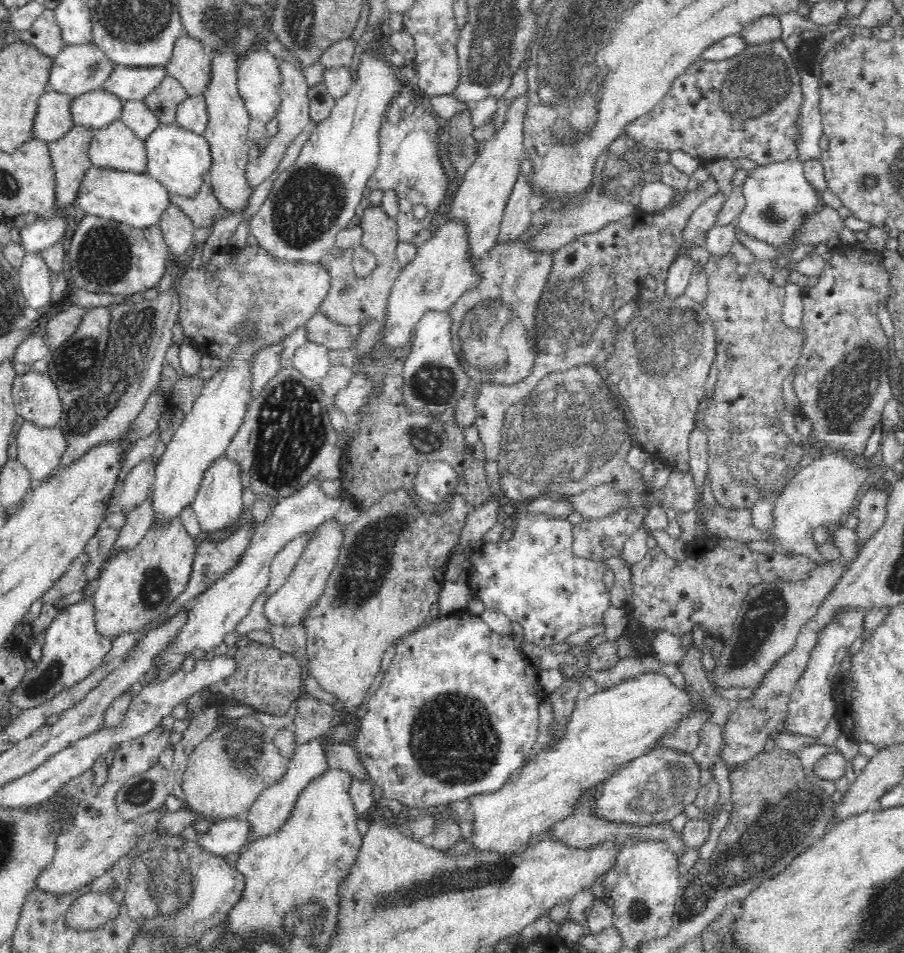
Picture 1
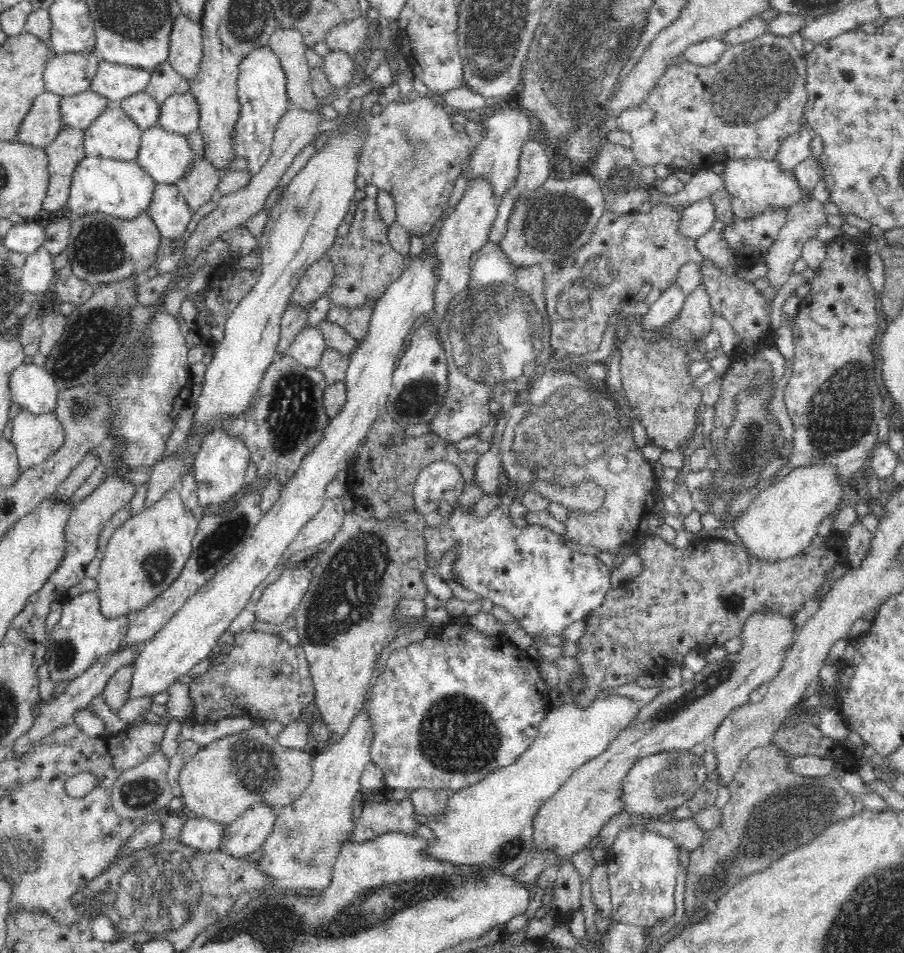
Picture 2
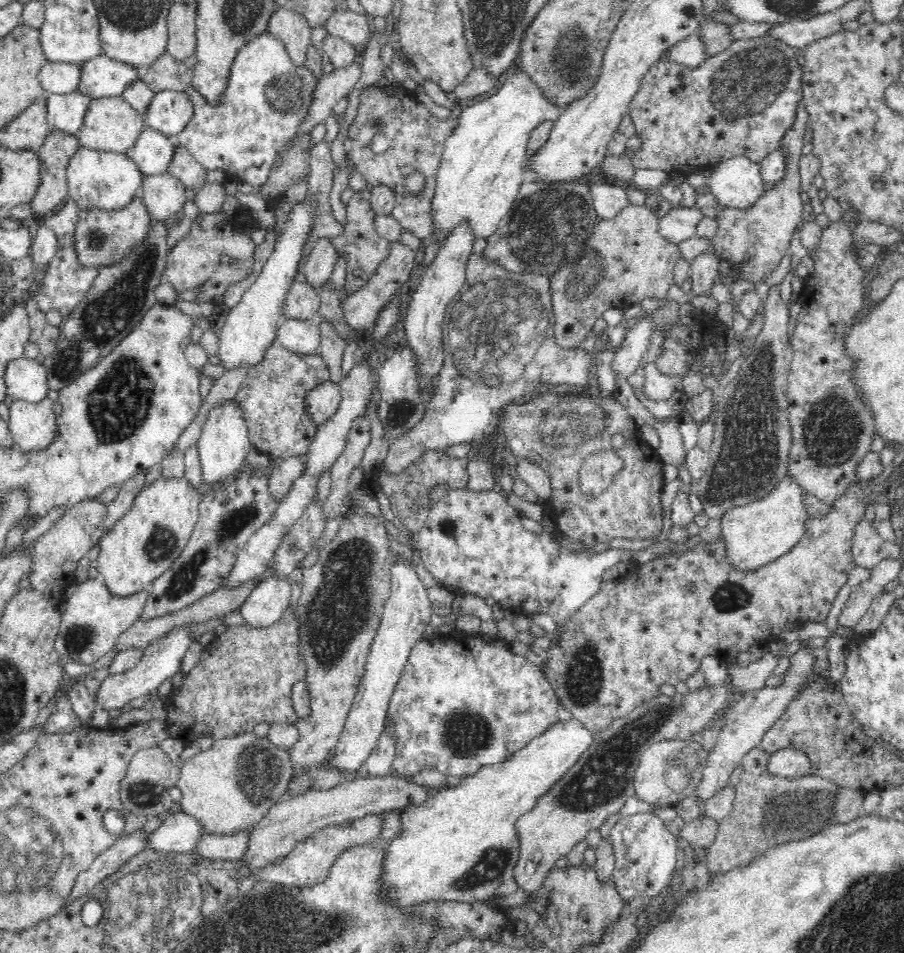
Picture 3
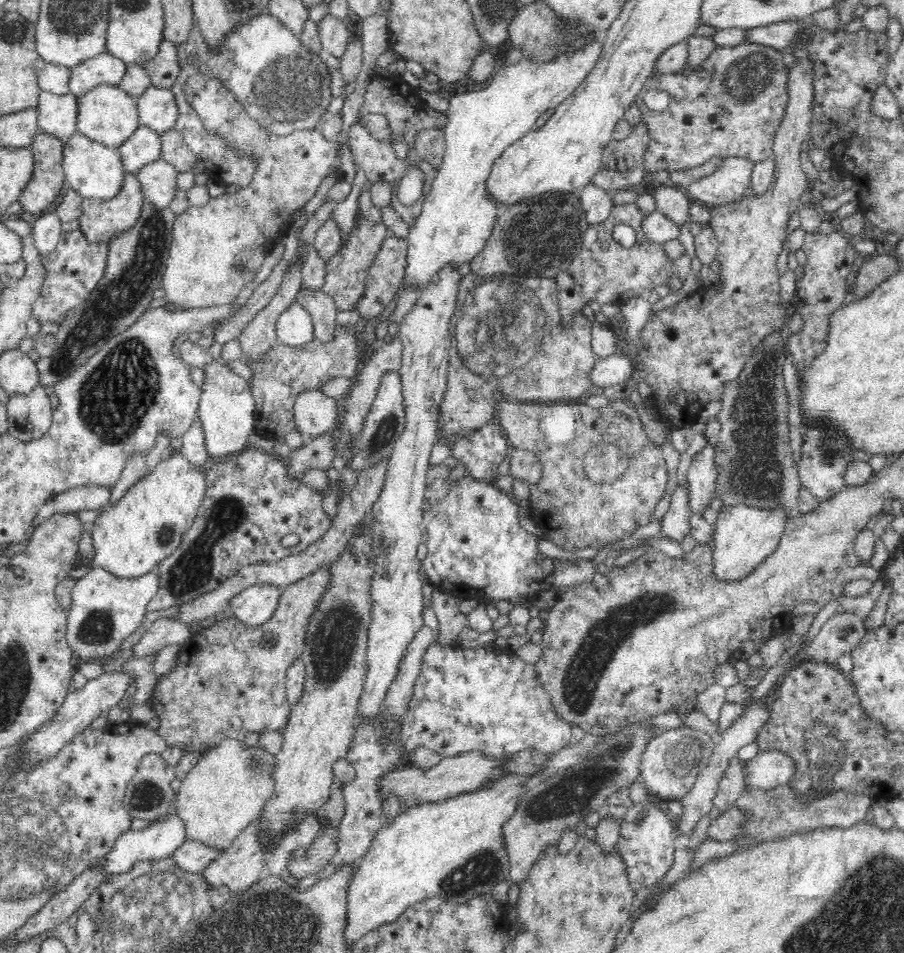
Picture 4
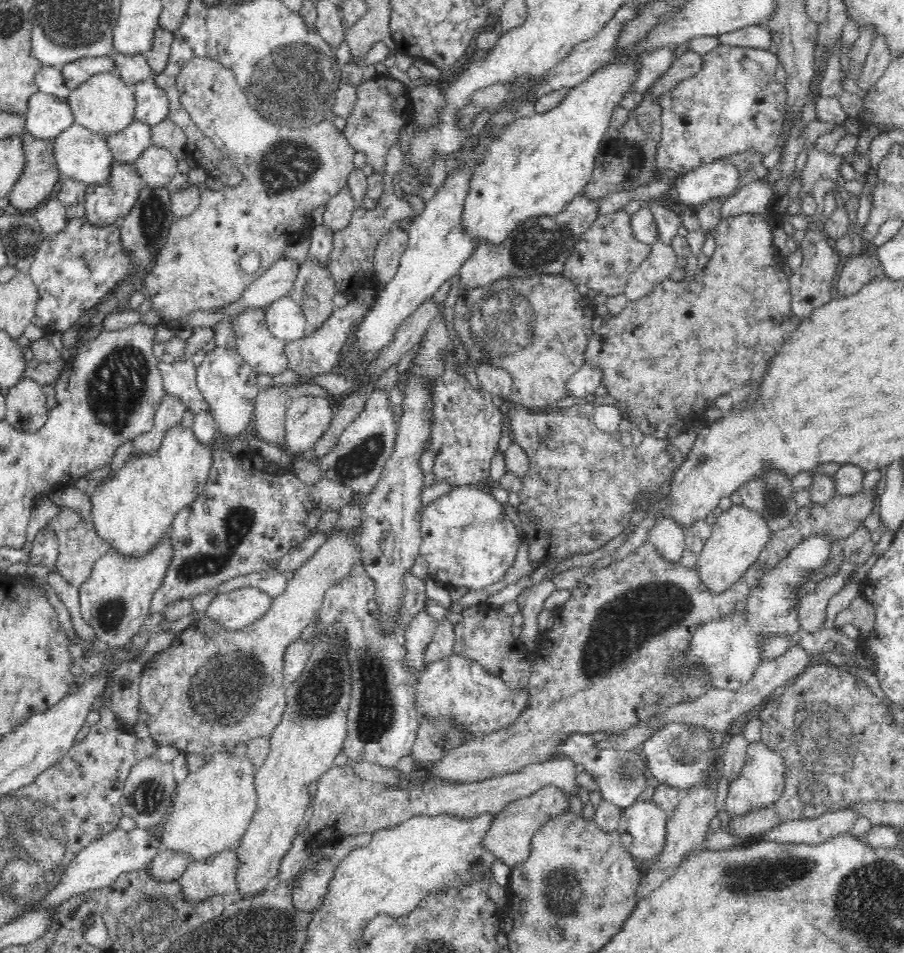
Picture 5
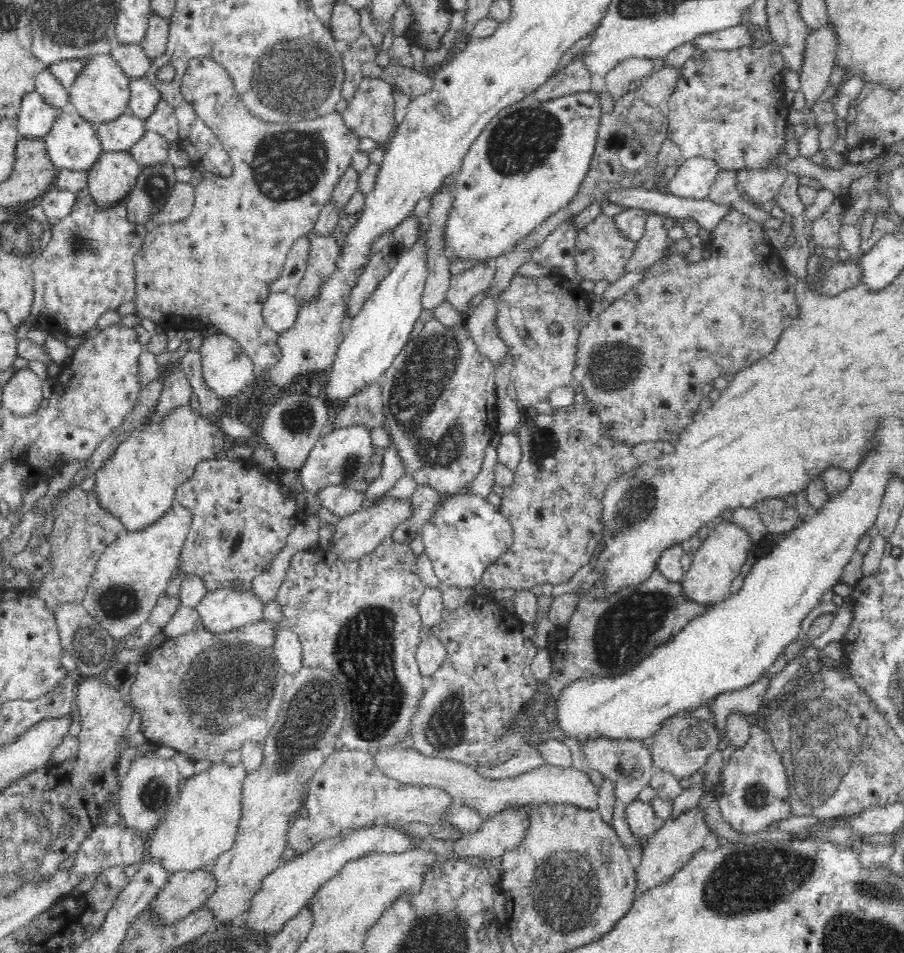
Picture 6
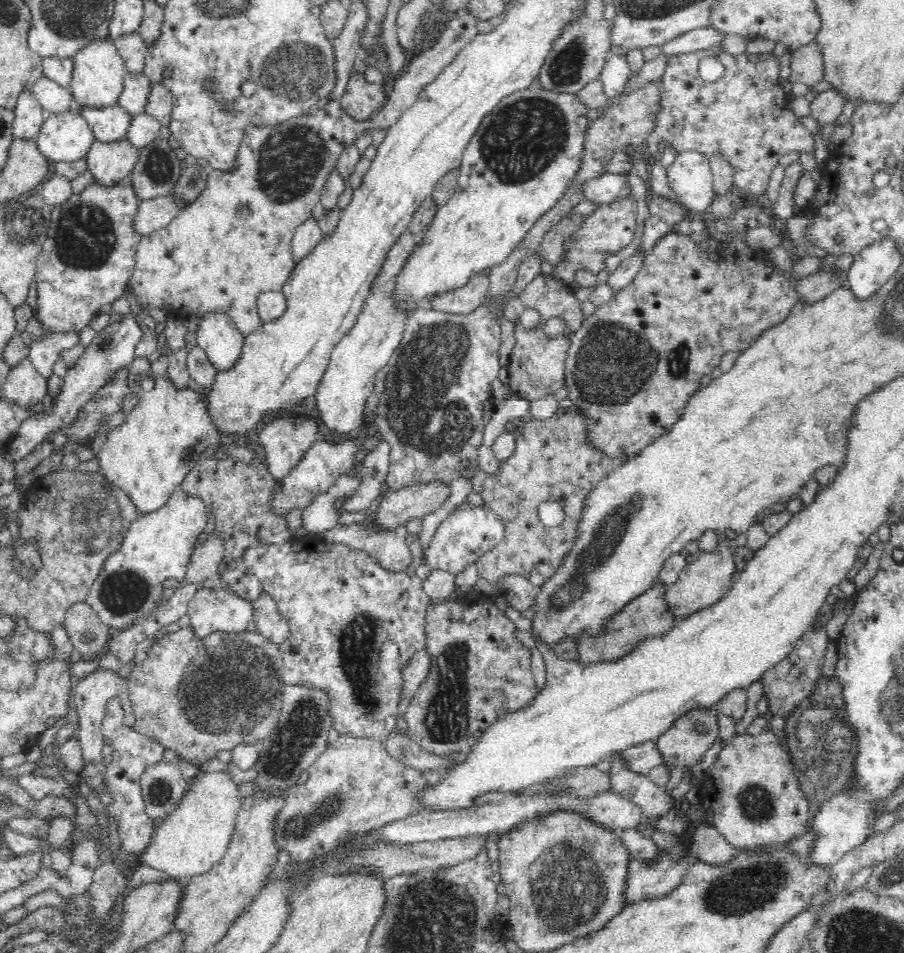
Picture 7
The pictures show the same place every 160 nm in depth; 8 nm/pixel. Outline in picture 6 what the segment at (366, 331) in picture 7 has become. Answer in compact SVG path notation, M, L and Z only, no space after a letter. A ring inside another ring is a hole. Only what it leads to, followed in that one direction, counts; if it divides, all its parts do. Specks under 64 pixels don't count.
M420 223L420 238L414 246L403 250L394 268L379 282L378 288L348 322L345 336L338 346L334 364L328 374L325 401L342 404L348 398L360 394L374 381L379 381L393 364L402 347L408 342L410 332L423 309L421 296L427 270L423 256L423 232L428 224Z

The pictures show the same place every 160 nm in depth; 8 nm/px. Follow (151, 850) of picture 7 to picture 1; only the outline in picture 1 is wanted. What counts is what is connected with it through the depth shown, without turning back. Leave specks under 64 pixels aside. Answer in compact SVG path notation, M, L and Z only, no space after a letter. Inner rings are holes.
M253 715L232 719L232 724L215 728L204 742L196 746L189 756L182 776L184 806L195 815L200 814L210 821L243 817L258 795L265 788L280 781L289 767L288 756L282 756L280 750L272 743L275 736L270 728L262 725Z

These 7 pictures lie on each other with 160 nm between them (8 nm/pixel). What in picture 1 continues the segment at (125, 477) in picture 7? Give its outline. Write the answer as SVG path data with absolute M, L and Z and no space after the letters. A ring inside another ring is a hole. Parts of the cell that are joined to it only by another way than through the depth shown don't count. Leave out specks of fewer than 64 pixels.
M172 515L164 522L153 521L137 546L114 551L99 571L98 588L92 596L98 632L116 638L158 618L185 590L190 580L196 543L197 539L190 535L180 516Z

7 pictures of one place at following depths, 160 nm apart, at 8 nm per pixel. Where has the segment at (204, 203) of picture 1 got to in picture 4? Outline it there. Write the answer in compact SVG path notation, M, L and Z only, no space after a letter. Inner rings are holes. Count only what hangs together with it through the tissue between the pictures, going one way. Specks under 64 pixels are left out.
M175 129L166 130L159 134L162 140L161 157L174 163L178 172L191 170L199 162L199 159L193 155L192 148L184 141L184 138Z

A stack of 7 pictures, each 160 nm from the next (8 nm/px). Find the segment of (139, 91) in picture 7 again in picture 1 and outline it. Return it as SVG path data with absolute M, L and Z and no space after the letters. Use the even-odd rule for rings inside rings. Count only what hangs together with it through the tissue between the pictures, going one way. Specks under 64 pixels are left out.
M188 96L178 103L173 124L192 133L203 135L206 130L208 114L203 96Z

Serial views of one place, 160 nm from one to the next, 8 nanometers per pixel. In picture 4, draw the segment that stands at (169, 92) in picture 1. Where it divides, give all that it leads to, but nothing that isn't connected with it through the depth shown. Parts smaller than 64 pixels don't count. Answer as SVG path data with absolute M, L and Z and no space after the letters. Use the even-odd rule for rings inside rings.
M162 38L158 52L145 62L144 68L148 71L151 85L168 89L178 78L179 60L175 45Z

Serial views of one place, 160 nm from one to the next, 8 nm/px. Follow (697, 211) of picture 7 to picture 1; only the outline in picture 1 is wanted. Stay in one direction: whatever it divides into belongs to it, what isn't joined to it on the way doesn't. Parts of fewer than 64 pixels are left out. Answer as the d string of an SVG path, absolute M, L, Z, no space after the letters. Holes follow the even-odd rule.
M793 157L785 161L758 165L746 176L742 184L746 200L736 224L746 235L778 247L794 232L808 214L816 212L822 204L819 193L810 186L803 172L803 163Z

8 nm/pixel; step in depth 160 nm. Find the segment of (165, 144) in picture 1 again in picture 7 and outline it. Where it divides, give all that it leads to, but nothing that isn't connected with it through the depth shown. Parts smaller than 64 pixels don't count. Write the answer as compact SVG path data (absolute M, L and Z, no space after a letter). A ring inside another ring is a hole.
M119 104L114 106L82 106L78 115L90 125L94 139L100 142L118 142L127 137L130 114Z

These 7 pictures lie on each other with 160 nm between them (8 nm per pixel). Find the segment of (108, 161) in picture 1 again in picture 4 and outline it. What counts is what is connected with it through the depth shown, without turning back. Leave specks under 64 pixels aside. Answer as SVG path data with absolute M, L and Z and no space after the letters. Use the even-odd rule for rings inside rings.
M98 84L98 86L87 90L85 94L79 95L77 102L77 131L106 147L118 149L118 146L122 146L138 128L137 100L129 96L119 85Z

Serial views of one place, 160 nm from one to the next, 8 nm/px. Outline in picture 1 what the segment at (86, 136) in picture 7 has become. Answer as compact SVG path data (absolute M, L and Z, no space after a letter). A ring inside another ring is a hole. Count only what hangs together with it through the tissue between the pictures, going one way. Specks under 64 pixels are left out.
M91 164L83 174L72 206L80 212L86 212L86 215L106 218L115 223L120 222L141 229L157 225L164 210L170 206L171 199L166 187L147 172L136 173Z

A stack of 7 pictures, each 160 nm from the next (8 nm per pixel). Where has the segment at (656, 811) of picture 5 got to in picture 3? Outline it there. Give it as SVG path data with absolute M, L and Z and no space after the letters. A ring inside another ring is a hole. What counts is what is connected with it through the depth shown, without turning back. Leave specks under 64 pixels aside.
M650 812L621 815L610 832L616 859L612 878L624 899L625 911L642 914L652 898L668 886L676 870L676 852L680 850L677 835L662 818Z

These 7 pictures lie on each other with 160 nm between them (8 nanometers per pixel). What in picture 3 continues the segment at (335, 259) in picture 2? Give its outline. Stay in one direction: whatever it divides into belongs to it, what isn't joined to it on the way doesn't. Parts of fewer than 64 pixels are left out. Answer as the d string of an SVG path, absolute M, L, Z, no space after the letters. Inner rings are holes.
M366 188L362 189L361 192L352 193L348 205L346 206L347 223L344 225L343 234L332 239L338 254L346 252L347 266L344 288L345 292L349 292L349 294L352 294L352 292L366 284L366 281L370 278L377 264L380 264L380 262L388 256L388 250L390 250L390 241L378 234L374 227L375 213L372 211L369 196L370 193ZM358 270L362 272L362 276L356 274Z

